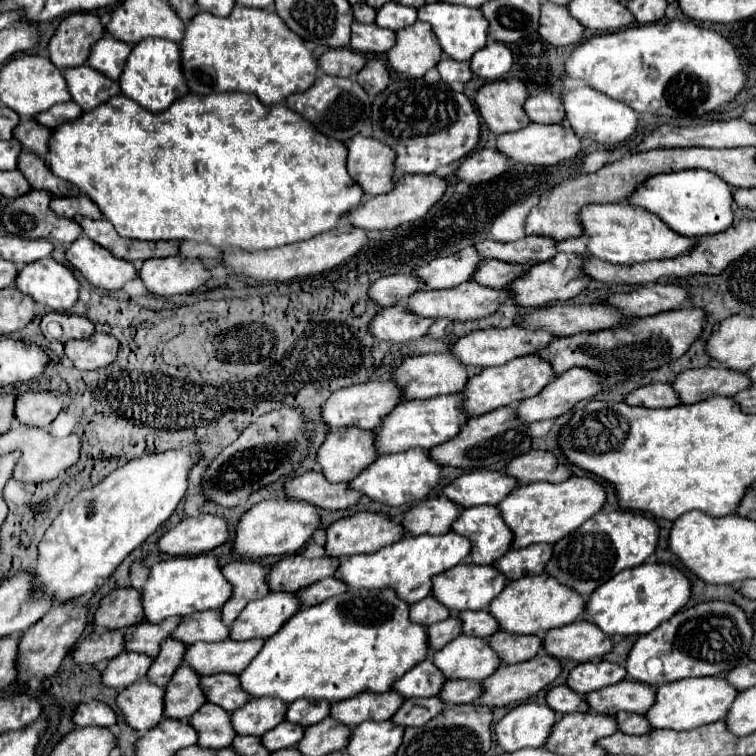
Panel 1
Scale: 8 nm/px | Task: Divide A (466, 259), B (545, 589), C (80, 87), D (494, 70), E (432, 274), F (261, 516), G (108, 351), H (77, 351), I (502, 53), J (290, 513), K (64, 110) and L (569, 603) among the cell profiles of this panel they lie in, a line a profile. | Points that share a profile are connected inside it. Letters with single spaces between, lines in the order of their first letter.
A E
B L
C
D I
F J
G H
K

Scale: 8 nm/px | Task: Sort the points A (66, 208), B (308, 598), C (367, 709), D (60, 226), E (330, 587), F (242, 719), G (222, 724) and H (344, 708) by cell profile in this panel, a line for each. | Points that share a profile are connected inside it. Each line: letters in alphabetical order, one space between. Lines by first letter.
A
B E
C H
D
F
G

